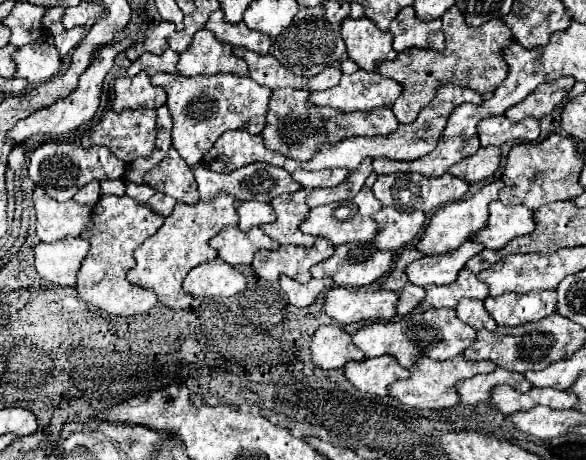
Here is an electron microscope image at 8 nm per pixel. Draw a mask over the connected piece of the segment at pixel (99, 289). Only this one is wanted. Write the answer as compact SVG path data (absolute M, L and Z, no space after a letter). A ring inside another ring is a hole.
M102 196L96 204L92 226L82 232L82 238L90 242L90 252L82 262L78 272L78 296L108 314L116 316L130 316L130 314L144 314L148 312L158 300L156 292L136 288L126 280L130 268L136 266L134 250L152 234L160 230L164 224L164 216L154 212L148 204L140 204L130 196Z

